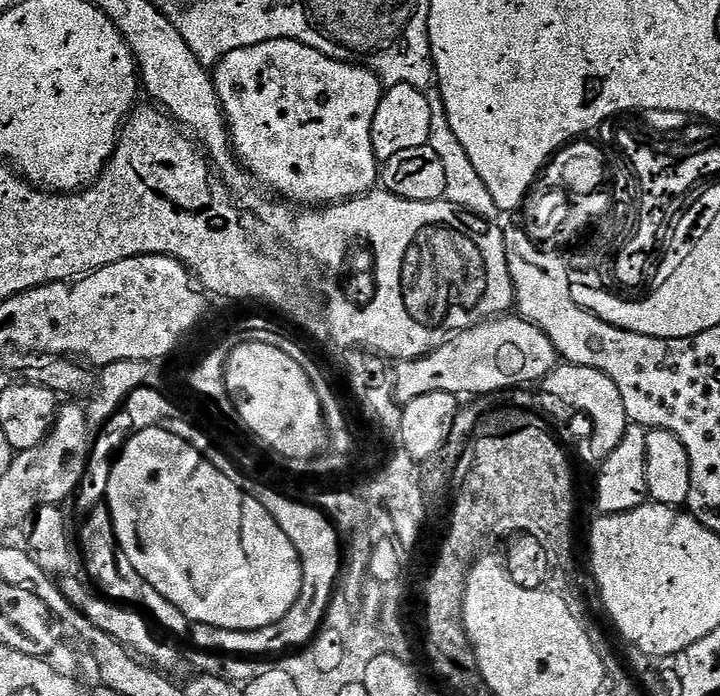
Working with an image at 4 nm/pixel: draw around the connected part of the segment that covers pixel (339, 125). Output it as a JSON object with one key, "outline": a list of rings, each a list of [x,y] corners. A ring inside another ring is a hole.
{"outline":[[[271,40],[226,54],[214,65],[212,81],[218,90],[224,116],[228,119],[228,132],[232,135],[232,151],[236,153],[237,160],[257,185],[265,184],[270,191],[280,192],[281,201],[291,202],[293,205],[331,206],[352,200],[355,196],[365,196],[367,192],[377,187],[378,161],[372,145],[372,123],[382,95],[382,85],[380,79],[367,68],[359,64],[346,64],[343,60],[335,60],[297,40]]]}

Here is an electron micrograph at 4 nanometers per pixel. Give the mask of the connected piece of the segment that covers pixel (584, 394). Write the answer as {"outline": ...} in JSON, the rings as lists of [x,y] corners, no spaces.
{"outline":[[[567,362],[557,363],[556,367],[544,377],[542,381],[543,392],[556,392],[556,396],[564,396],[568,404],[576,404],[576,408],[588,408],[592,416],[596,416],[596,440],[590,445],[590,451],[597,456],[597,461],[604,461],[622,442],[622,434],[626,434],[629,418],[626,406],[622,403],[622,394],[618,394],[618,386],[602,374],[602,370],[594,370],[590,366],[578,366]]]}

